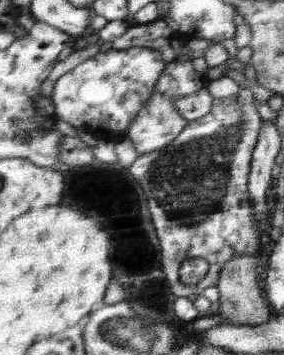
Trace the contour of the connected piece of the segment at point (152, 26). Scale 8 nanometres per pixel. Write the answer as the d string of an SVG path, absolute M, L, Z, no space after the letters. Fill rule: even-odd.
M160 18L147 24L131 24L121 37L106 44L106 48L121 51L130 47L149 47L155 51L163 51L164 60L173 61L175 51L171 48L171 37L171 30Z

